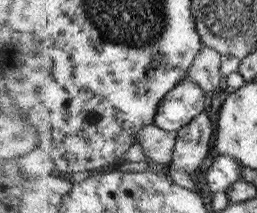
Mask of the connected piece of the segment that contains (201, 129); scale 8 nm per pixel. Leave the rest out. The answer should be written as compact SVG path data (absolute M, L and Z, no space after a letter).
M205 111L177 133L176 153L169 165L187 173L201 170L203 162L211 152L211 140L215 138L211 116Z

